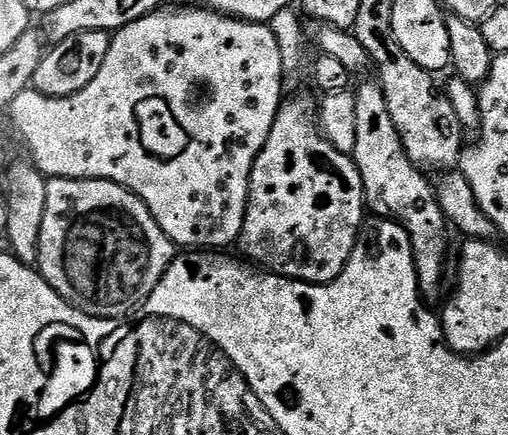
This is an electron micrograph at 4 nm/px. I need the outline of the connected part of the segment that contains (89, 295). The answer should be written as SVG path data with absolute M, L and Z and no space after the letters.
M49 178L46 185L46 213L42 217L42 237L40 238L40 257L38 270L52 288L57 291L68 303L74 304L87 315L97 315L99 319L113 319L124 317L133 309L139 308L154 293L158 281L164 279L166 269L172 264L178 254L176 244L162 233L158 221L150 213L150 209L132 191L126 190L122 185L111 183L105 179L54 179Z

